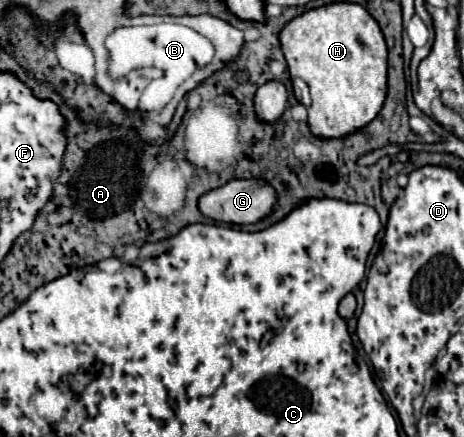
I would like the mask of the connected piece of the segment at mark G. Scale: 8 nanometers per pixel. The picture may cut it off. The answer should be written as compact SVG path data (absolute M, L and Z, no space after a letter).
M234 179L234 181L228 181L226 185L222 185L218 189L212 189L208 193L204 193L198 199L198 209L200 209L202 215L206 215L214 221L238 223L240 225L240 223L256 223L262 217L270 215L274 203L276 203L276 193L268 183L258 181L258 179L250 179L250 181Z

